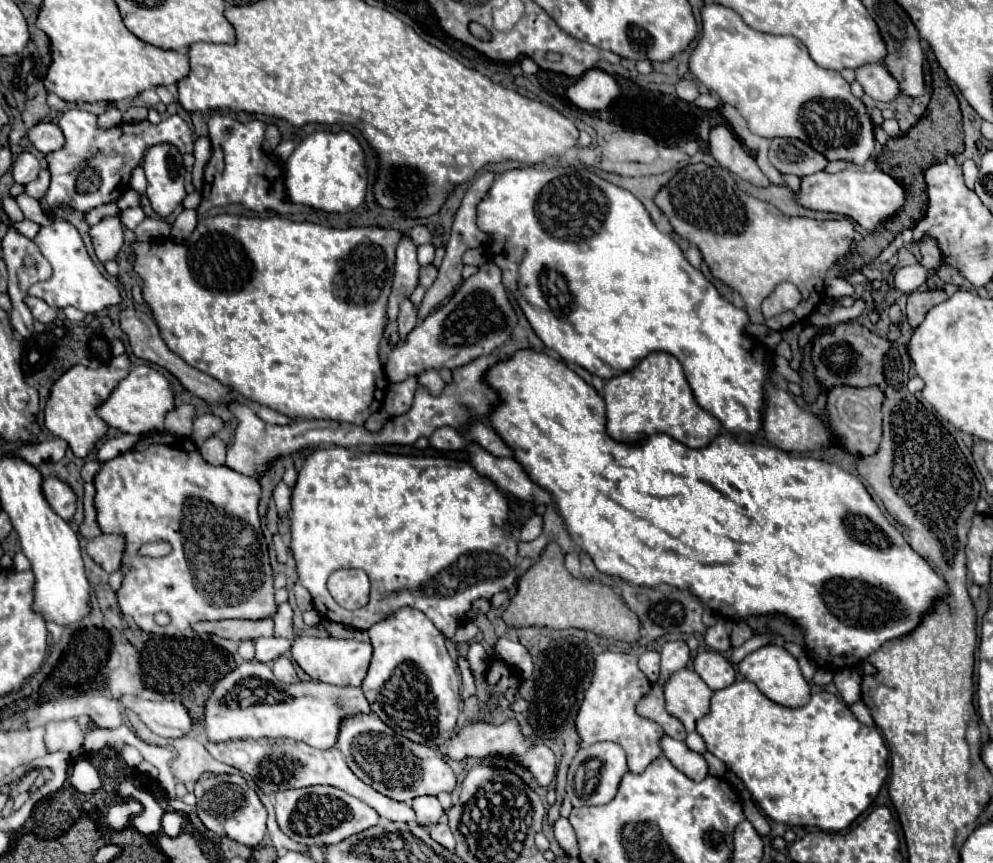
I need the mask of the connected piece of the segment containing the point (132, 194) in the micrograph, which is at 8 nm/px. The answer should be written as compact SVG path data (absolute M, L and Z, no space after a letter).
M128 189L118 201L116 201L116 205L120 207L120 209L128 209L128 207L138 207L140 205L140 199L142 199L142 195L138 193L138 191L134 191L134 189Z

